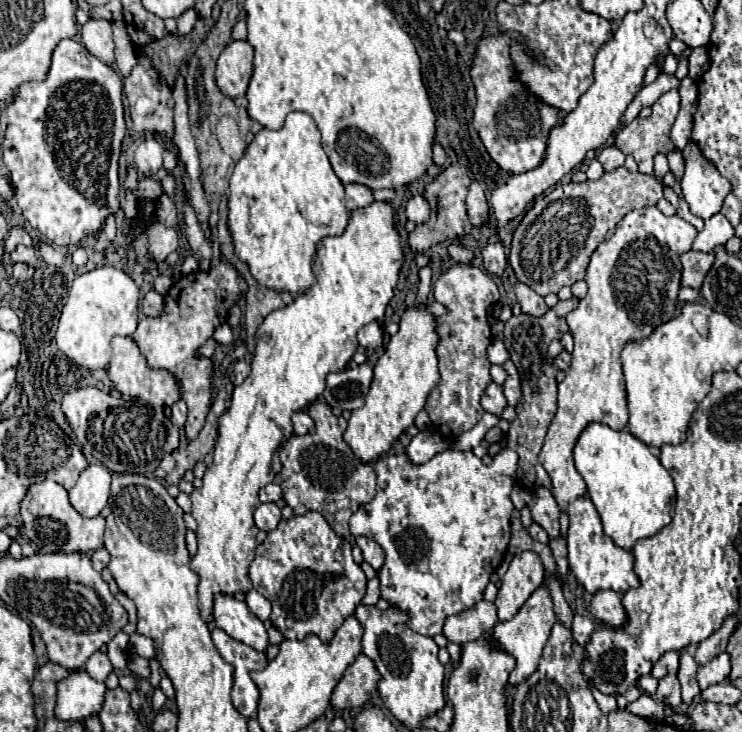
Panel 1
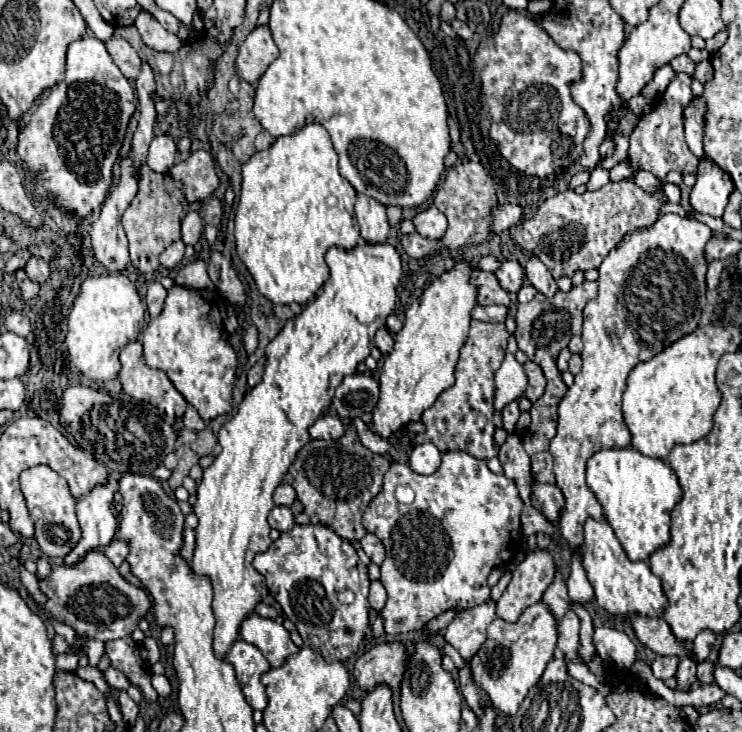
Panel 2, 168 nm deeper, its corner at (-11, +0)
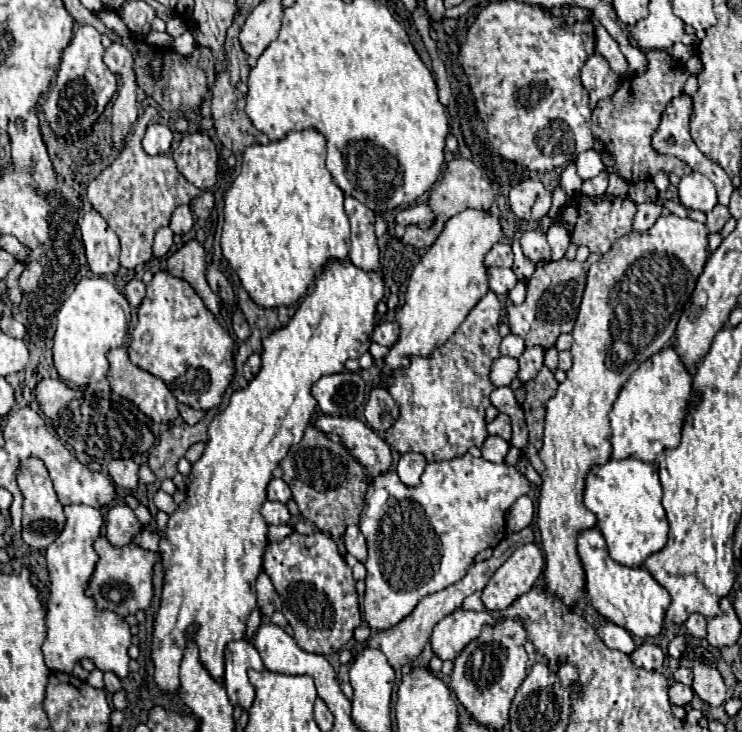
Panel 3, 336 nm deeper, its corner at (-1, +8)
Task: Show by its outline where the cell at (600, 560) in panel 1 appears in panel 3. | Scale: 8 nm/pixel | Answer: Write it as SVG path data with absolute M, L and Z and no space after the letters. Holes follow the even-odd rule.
M598 528L580 532L578 554L586 572L586 592L592 606L612 624L626 628L636 638L654 638L664 630L664 614L670 604L670 594L662 588L646 568L626 568L616 564L606 550L604 536Z

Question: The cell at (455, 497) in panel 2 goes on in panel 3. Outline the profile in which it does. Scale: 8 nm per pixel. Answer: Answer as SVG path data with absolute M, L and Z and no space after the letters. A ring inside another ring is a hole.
M472 454L428 464L418 488L404 486L394 470L378 476L368 486L366 506L360 516L360 530L368 542L368 560L364 564L368 576L362 602L368 626L372 630L396 626L424 596L458 582L474 564L478 552L496 546L504 538L506 512L528 490L530 482L514 466L492 464ZM382 490L388 492L386 510L384 502L378 502ZM430 526L442 548L434 548Z

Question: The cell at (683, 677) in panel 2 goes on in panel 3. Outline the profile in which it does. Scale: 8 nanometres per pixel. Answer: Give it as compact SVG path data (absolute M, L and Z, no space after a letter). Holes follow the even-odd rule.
M676 634L676 638L668 644L668 652L670 652L670 656L680 658L684 650L686 650L686 636L684 634Z

